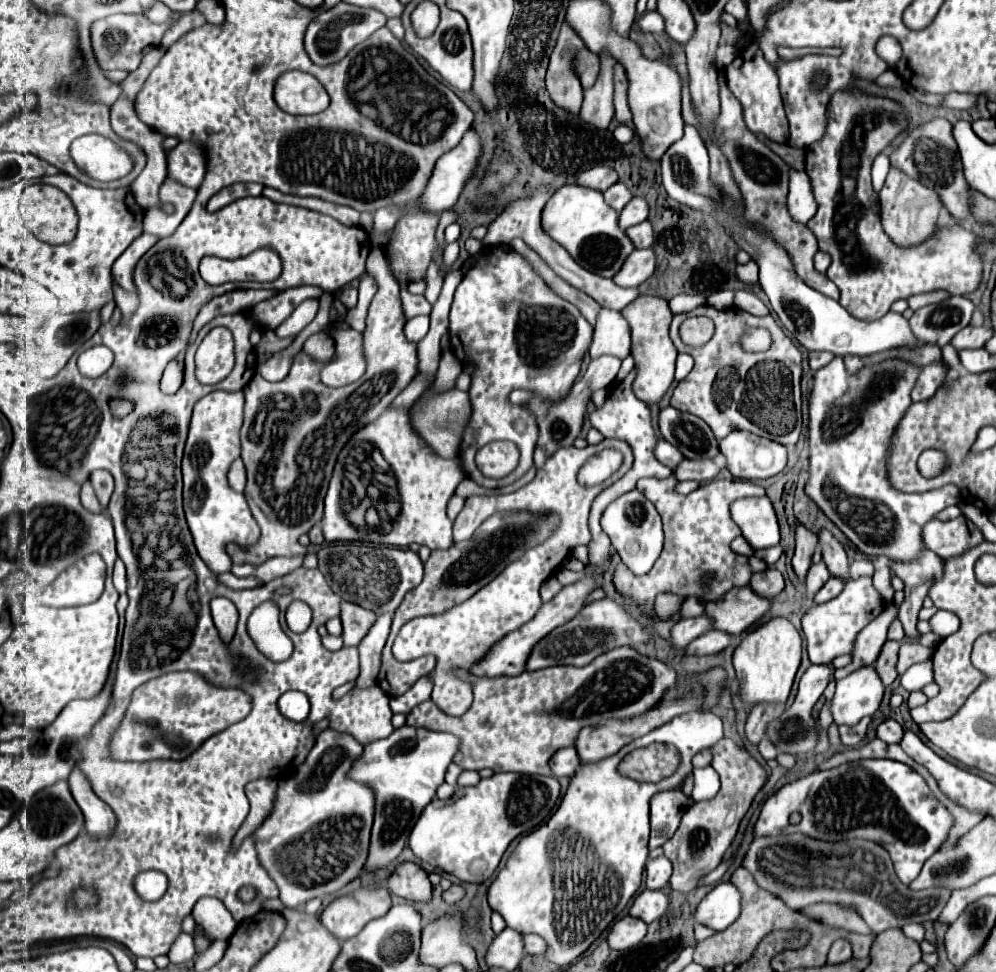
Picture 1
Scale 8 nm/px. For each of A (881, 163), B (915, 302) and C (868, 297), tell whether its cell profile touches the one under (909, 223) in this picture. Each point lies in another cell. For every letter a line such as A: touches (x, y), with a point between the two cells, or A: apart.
A: touches (884, 181)
B: apart
C: touches (890, 239)

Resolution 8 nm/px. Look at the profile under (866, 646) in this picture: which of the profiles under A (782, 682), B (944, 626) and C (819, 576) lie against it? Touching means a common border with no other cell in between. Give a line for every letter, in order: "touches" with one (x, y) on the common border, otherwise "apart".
A: apart
B: apart
C: apart

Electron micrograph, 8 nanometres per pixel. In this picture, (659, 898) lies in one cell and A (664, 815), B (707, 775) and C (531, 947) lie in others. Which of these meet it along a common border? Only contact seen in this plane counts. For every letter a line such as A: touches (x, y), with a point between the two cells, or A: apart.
A: apart
B: apart
C: apart

